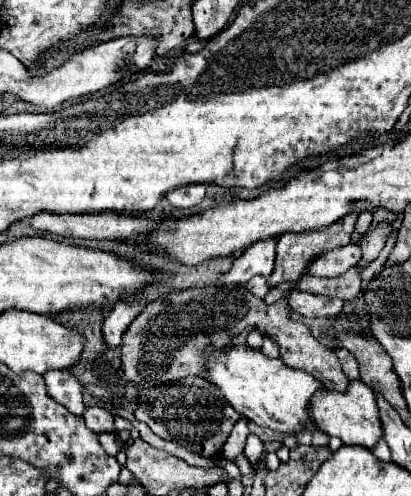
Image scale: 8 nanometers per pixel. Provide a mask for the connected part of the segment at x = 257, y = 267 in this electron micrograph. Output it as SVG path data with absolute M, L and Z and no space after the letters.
M264 240L248 246L232 264L232 268L218 278L218 284L246 284L252 276L270 276L274 270L276 240Z

